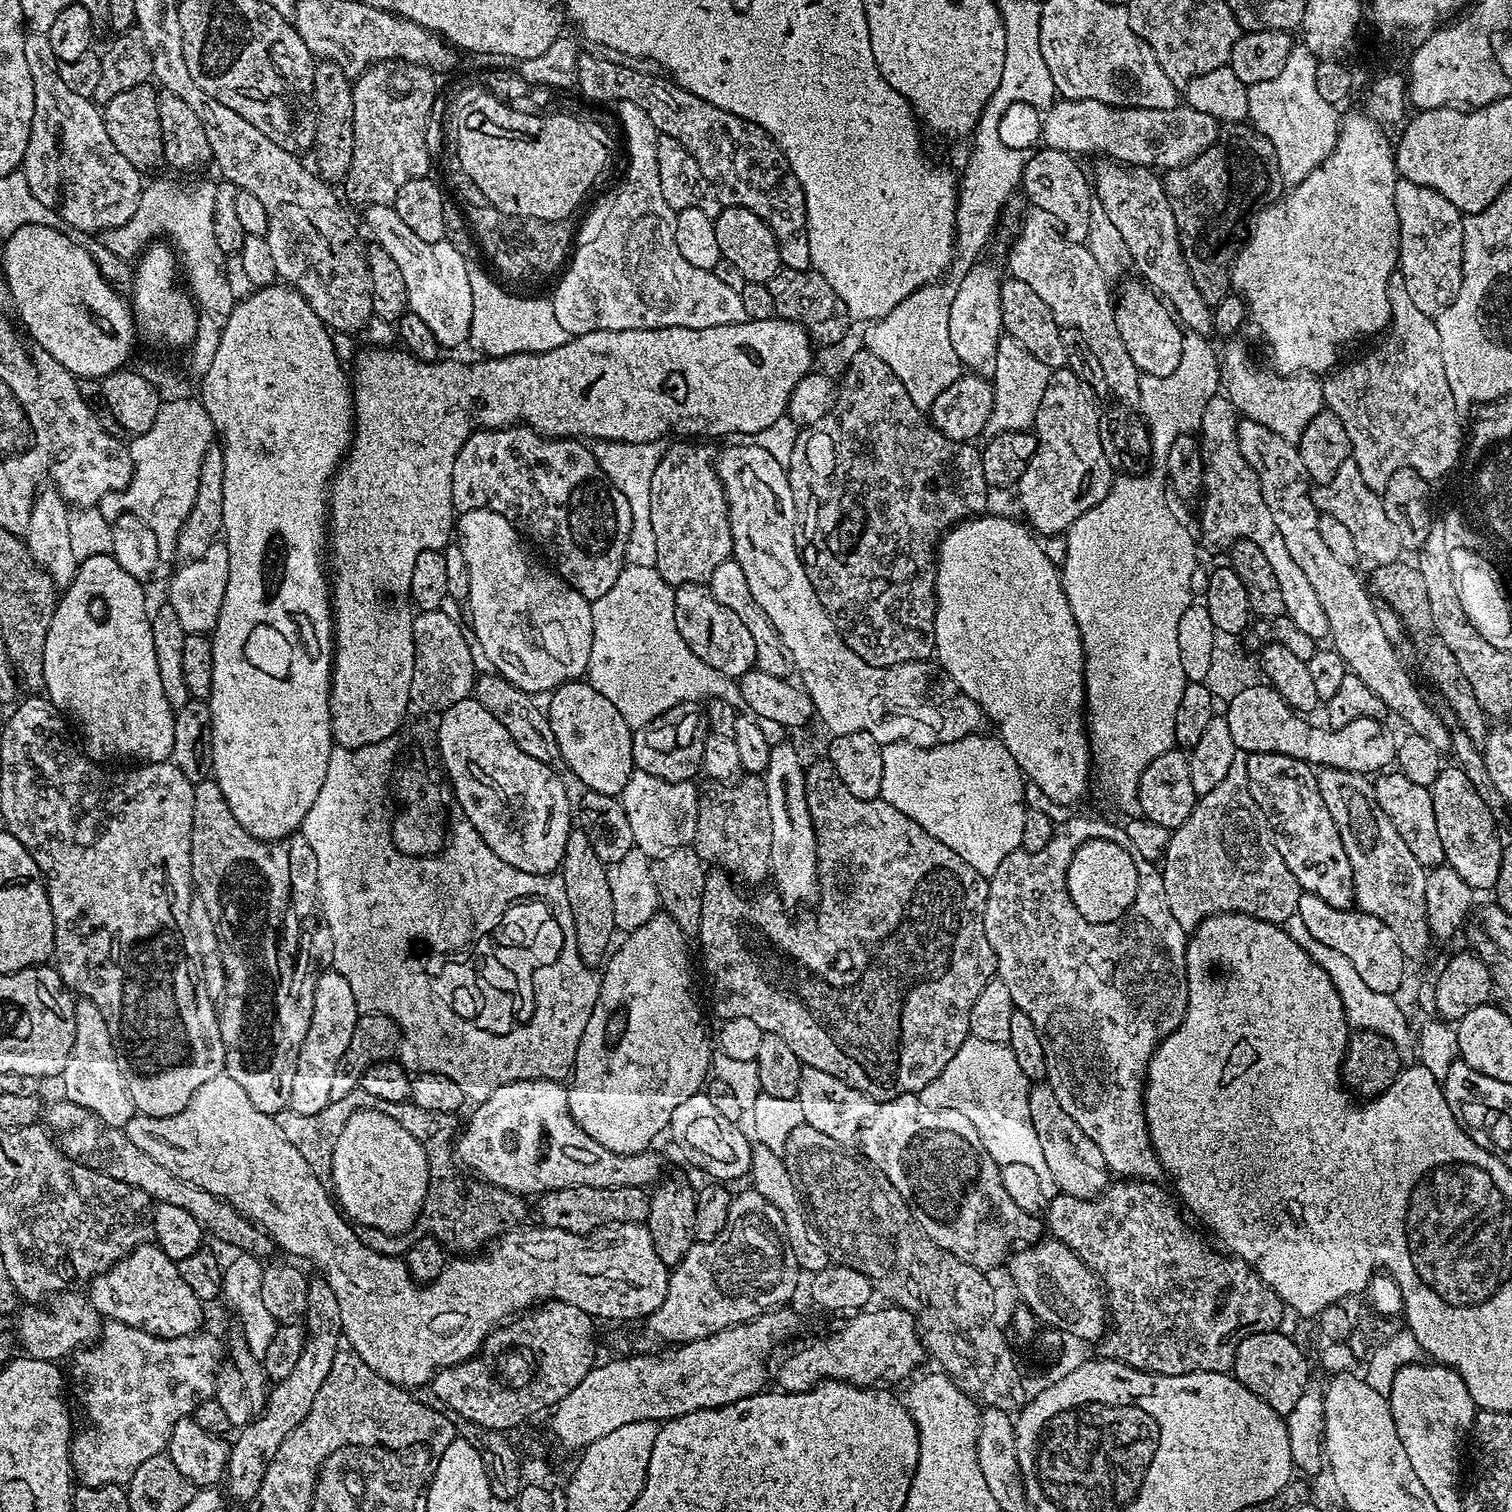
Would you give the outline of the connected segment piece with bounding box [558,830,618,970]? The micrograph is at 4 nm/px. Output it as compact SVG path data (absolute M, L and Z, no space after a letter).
M573 830L566 838L566 854L562 858L558 875L566 886L566 902L570 902L570 910L574 918L574 938L578 942L578 954L587 968L599 969L609 955L608 943L618 929L614 922L614 901L610 899L610 882L608 869L594 854L590 846L590 838L579 830Z

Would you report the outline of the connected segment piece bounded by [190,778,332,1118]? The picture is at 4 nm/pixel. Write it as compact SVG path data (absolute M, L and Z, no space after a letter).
M212 778L194 786L190 862L195 891L206 902L210 918L214 918L214 934L218 934L218 950L222 950L222 970L226 974L224 998L218 1004L224 1072L246 1090L255 1108L275 1118L288 1108L298 1054L306 1030L310 1030L318 975L316 952L312 948L328 950L332 947L332 935L320 910L318 862L314 850L310 850L310 842L306 842L302 834L281 840L259 840L242 830L238 818L230 814L222 790Z

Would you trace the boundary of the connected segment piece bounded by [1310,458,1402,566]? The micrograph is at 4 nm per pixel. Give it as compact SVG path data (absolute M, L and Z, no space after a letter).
M1351 458L1342 462L1342 466L1338 466L1338 474L1334 474L1334 478L1330 478L1328 483L1313 487L1310 495L1316 504L1317 512L1330 518L1338 518L1338 522L1342 522L1342 526L1350 530L1361 561L1369 560L1369 565L1375 566L1401 559L1402 549L1398 532L1386 518L1381 493L1370 490L1370 486L1362 482L1362 470L1358 470Z

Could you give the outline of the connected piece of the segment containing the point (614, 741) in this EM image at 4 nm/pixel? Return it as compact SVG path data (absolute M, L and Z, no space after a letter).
M583 679L569 680L568 683L560 685L547 697L547 700L548 721L550 730L554 730L554 742L558 742L560 760L568 763L569 770L585 784L583 787L587 791L619 797L620 791L624 789L634 770L632 763L633 729L629 728L626 718L622 718L622 714L618 714L618 709L607 698L602 698L602 694L598 694L598 690L594 690L591 684Z

